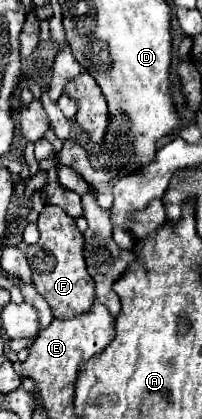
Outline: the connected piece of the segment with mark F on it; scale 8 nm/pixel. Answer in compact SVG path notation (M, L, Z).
M45 204L39 212L37 228L41 238L27 250L27 260L37 292L47 300L53 316L59 320L67 320L79 312L87 312L95 302L95 284L93 278L87 274L83 258L83 234L77 230L75 218L65 216L65 212L61 212L61 208L53 204Z

